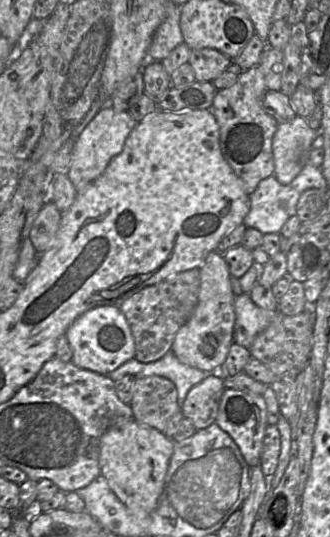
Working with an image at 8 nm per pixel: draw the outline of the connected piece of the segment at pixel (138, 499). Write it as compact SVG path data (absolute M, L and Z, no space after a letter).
M131 419L123 424L116 424L102 435L99 452L101 475L107 479L116 496L131 510L151 512L158 506L172 454L172 440L163 432Z

